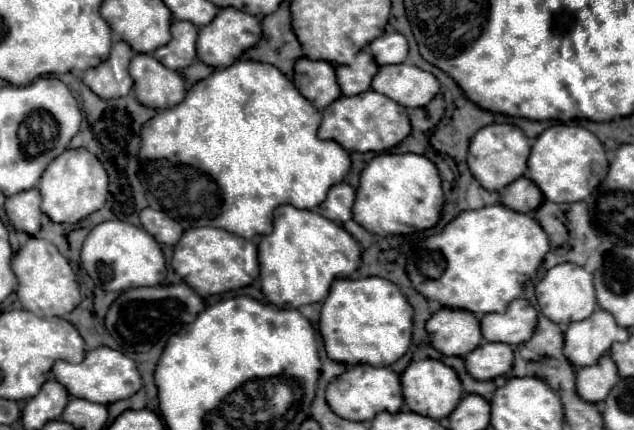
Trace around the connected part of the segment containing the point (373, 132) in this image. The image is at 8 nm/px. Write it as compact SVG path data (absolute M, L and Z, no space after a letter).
M372 89L356 95L356 97L338 97L328 109L322 111L322 125L318 129L320 139L330 139L340 143L346 151L384 151L394 145L398 145L408 133L410 133L410 121L406 115L406 109L392 101L390 97L384 97L382 93L376 93Z

